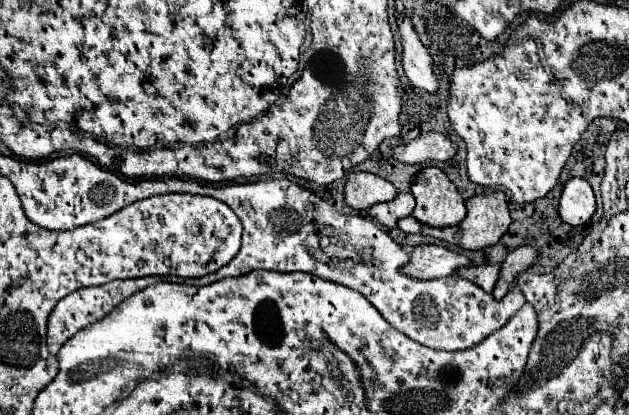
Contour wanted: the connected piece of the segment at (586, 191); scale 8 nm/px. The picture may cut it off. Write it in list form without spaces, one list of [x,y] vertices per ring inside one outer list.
[[[574,177],[564,185],[560,197],[560,217],[568,225],[586,225],[596,211],[596,199],[586,179]]]

